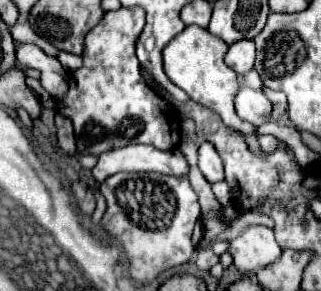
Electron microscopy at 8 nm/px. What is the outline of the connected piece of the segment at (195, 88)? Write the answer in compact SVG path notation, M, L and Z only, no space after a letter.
M189 25L177 37L173 37L173 41L163 49L165 73L177 87L181 87L189 95L189 99L219 113L227 127L241 131L245 135L245 141L251 151L259 157L264 157L265 154L255 136L256 128L243 119L239 119L235 113L233 99L237 95L239 83L237 83L237 75L233 73L233 69L229 69L229 65L225 65L225 61L223 61L227 49L229 49L227 43L221 41L219 37L211 35L207 29L197 27L197 25Z

